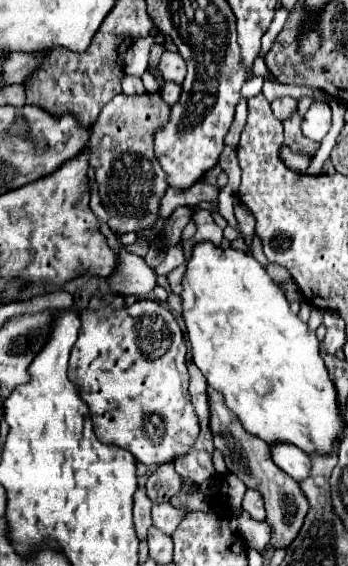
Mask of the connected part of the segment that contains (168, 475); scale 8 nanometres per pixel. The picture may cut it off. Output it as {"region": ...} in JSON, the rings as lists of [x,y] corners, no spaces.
{"region":[[[163,463],[157,471],[147,479],[147,495],[153,503],[167,503],[181,489],[181,477],[175,471],[173,463]]]}

